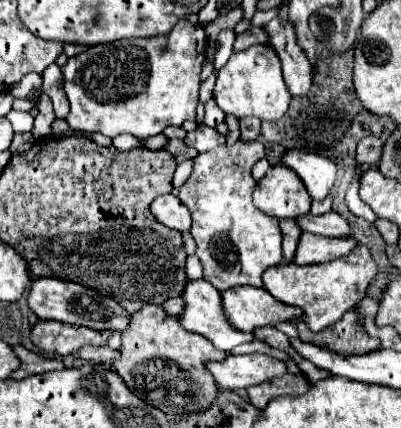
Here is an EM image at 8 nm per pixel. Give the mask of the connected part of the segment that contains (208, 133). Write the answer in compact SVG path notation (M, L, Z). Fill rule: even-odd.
M198 124L198 128L194 132L188 132L184 142L190 148L196 148L198 152L206 152L206 150L214 150L216 146L226 142L226 136L222 136L220 132L216 132L214 128L208 128L204 124Z

